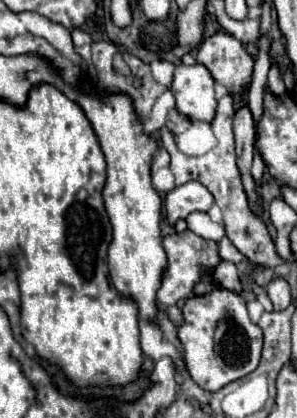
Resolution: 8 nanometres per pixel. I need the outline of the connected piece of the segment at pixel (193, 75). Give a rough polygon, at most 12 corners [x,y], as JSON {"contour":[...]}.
{"contour":[[175,66],[177,112],[211,122],[217,110],[209,70]]}

